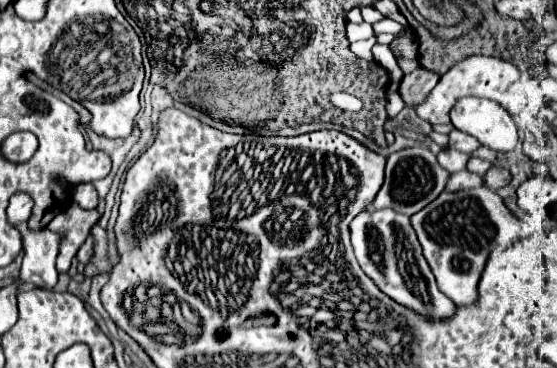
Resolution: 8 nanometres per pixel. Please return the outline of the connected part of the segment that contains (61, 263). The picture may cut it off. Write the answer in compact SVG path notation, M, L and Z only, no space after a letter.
M74 201L64 212L56 215L52 223L48 223L50 229L62 231L62 245L56 259L58 273L68 273L72 259L76 257L80 245L90 235L90 229L94 223L98 223L100 213L96 209L83 210Z

